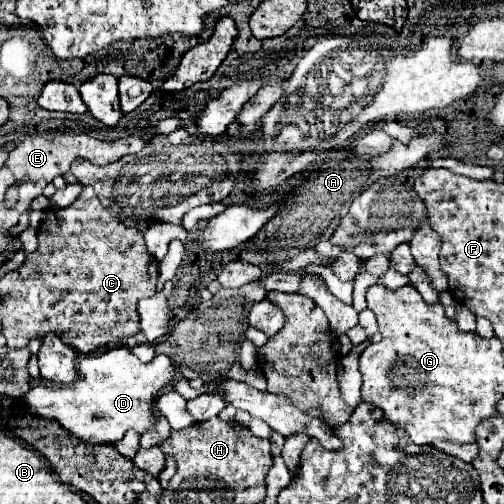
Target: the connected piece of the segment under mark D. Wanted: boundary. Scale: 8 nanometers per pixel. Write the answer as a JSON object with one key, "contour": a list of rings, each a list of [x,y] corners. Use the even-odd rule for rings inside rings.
{"contour":[[[117,347],[105,353],[87,355],[78,364],[79,377],[69,385],[35,385],[21,399],[27,409],[39,417],[55,419],[63,429],[87,443],[113,445],[123,439],[129,429],[141,431],[159,411],[157,397],[175,381],[175,365],[167,355],[157,355],[149,363],[141,363],[129,349]]]}

